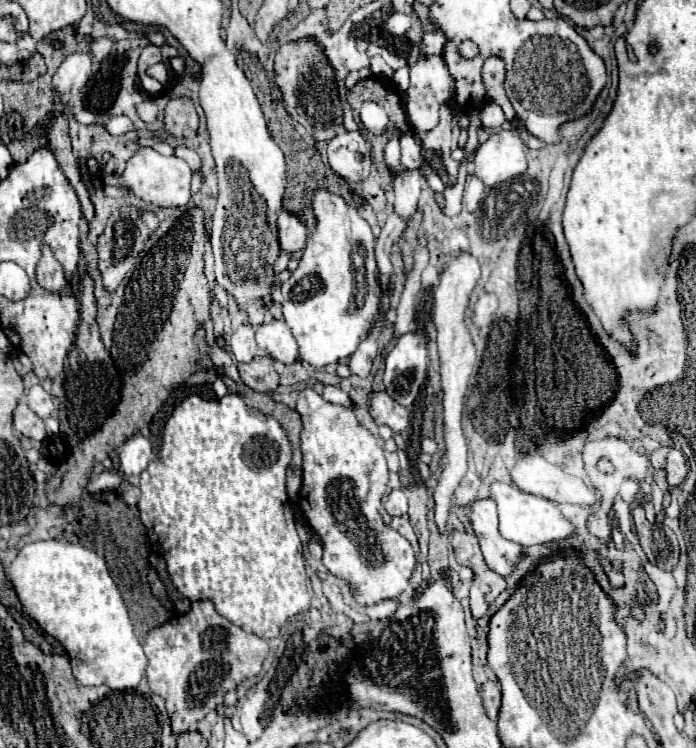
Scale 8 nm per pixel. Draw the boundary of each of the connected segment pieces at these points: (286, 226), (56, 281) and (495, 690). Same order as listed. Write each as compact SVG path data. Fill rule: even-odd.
M281 211L277 225L279 225L279 247L283 253L293 255L305 247L307 227L301 223L297 215Z
M43 247L43 257L37 265L37 281L51 293L63 293L69 285L65 271L61 269L61 265L55 265L55 257L47 247Z
M485 681L481 685L481 695L483 695L483 703L485 703L489 719L495 721L501 707L501 685L497 681Z

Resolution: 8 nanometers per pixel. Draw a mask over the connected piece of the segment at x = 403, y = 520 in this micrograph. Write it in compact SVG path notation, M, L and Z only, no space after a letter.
M393 517L393 519L391 519L391 527L393 527L395 531L399 531L403 537L407 537L407 540L414 544L414 547L416 547L416 543L418 545L418 539L413 527L411 527L411 523L409 523L409 517Z

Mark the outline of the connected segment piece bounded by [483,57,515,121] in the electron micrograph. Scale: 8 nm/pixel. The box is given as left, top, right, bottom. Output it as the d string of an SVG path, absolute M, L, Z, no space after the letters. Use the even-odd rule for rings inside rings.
M491 57L489 61L485 61L483 67L483 81L487 85L487 93L489 99L497 105L501 105L501 109L505 111L505 119L513 121L515 119L515 111L503 91L503 77L505 77L505 63L499 57Z

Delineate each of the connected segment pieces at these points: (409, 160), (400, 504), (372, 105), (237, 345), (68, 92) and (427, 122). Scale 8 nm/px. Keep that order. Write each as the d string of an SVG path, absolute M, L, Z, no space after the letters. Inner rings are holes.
M403 135L401 137L401 161L403 165L413 171L423 163L423 153L421 153L421 145L413 135Z
M393 489L387 495L385 509L387 509L389 515L407 515L407 497L405 497L405 493L401 489Z
M363 101L361 109L359 109L359 119L361 119L361 125L367 131L371 131L375 137L383 135L387 129L387 123L389 123L389 115L387 115L385 107L375 101Z
M241 325L235 329L235 333L231 335L231 351L241 363L247 363L257 353L261 353L255 343L255 329L251 325Z
M75 51L69 55L53 77L53 87L59 93L59 101L67 105L67 101L79 93L79 89L87 83L91 75L91 57L87 53Z
M421 55L417 59L409 59L409 73L411 73L411 85L407 89L407 101L405 109L409 115L411 125L421 135L427 129L433 129L439 121L439 109L443 103L447 103L453 97L455 81L449 75L449 69L445 61L439 55Z

